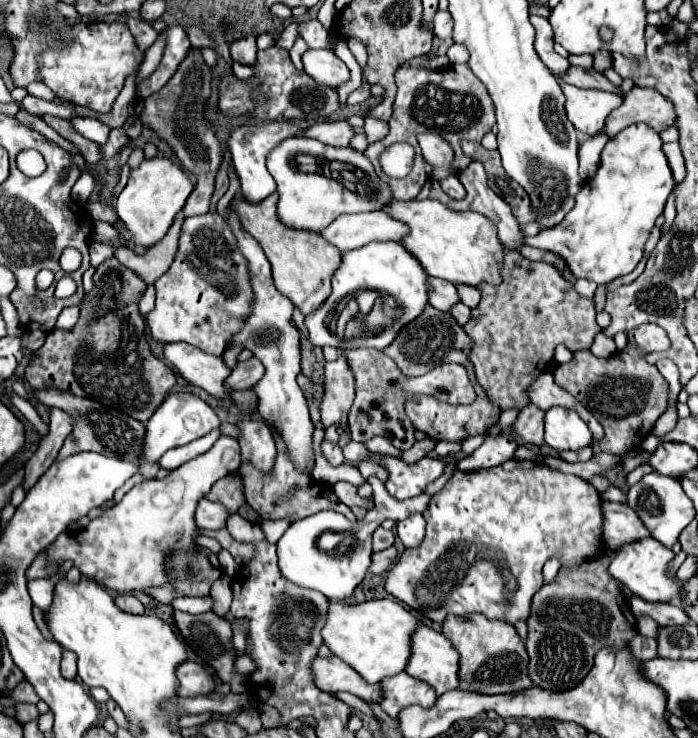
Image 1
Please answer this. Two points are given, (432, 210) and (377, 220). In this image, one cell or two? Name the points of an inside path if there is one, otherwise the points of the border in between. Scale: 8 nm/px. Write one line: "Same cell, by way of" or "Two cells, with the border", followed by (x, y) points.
Two cells, with the border (384, 210), (388, 215), (399, 219), (402, 223), (406, 223), (407, 228), (410, 228), (409, 234), (407, 234), (406, 238), (403, 238), (402, 242)

